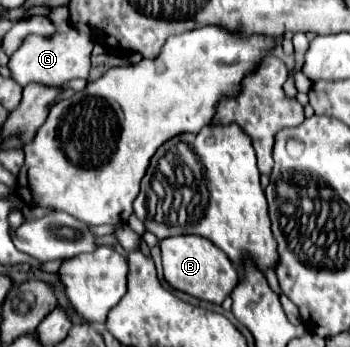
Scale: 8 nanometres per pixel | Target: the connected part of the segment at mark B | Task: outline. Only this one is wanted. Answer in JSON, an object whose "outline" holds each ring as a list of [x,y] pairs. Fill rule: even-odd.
{"outline":[[[179,235],[169,237],[159,243],[161,255],[163,255],[163,269],[165,279],[173,289],[185,291],[197,299],[209,301],[209,303],[223,303],[225,297],[235,289],[239,283],[239,273],[235,273],[235,265],[227,259],[227,255],[215,247],[211,241],[199,237],[199,235]]]}

